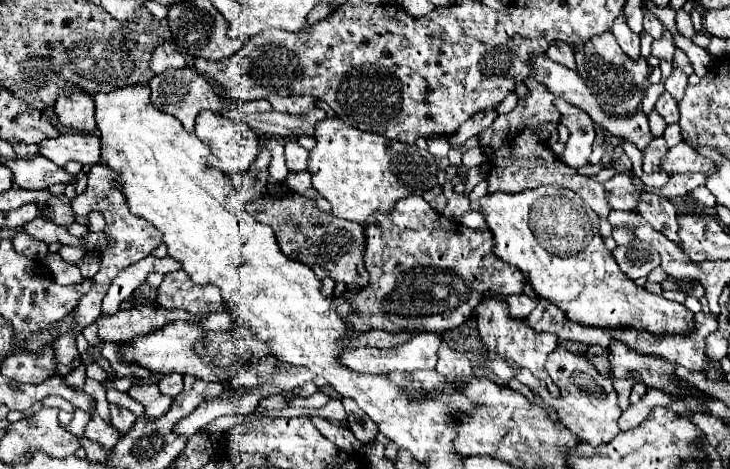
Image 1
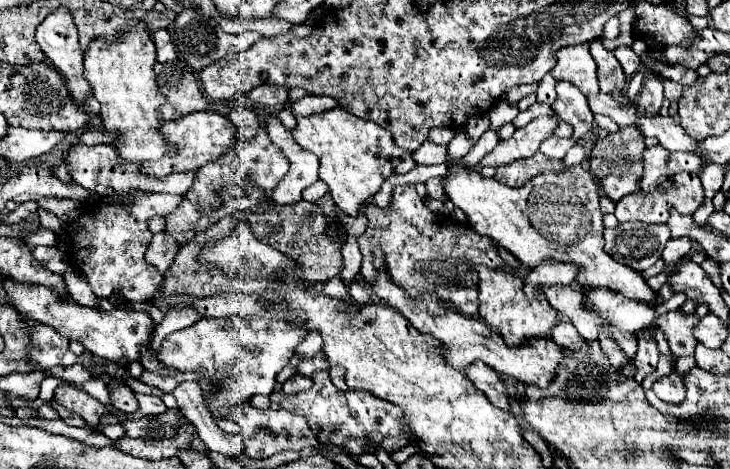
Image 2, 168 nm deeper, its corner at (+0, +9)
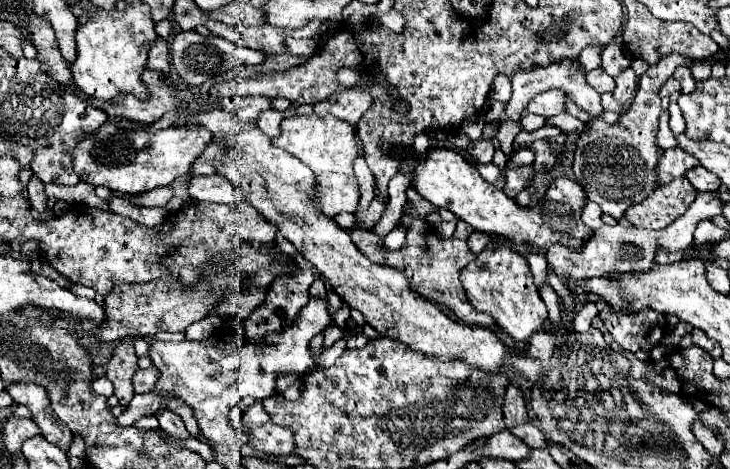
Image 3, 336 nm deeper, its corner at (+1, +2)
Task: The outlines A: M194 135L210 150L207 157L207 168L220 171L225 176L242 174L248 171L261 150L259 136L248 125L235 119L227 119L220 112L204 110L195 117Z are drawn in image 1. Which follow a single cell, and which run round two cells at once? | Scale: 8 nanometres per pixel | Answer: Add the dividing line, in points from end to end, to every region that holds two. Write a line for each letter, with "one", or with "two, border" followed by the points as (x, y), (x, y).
A: one

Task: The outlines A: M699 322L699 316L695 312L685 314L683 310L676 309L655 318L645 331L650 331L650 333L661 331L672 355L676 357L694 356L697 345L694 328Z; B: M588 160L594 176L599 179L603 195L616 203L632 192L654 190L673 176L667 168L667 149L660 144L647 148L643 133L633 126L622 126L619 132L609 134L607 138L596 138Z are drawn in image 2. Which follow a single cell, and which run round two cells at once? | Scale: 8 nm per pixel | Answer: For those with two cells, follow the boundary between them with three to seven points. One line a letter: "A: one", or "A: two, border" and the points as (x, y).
A: one
B: two, border (645, 146), (641, 155), (641, 177), (638, 181), (640, 190)

